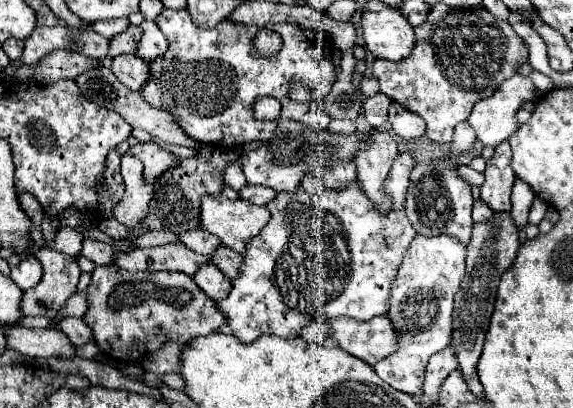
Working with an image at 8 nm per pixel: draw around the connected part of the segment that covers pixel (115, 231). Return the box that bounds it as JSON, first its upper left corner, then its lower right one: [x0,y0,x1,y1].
[99,217,129,239]

